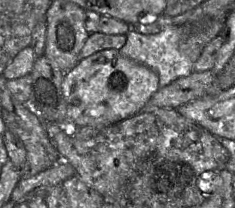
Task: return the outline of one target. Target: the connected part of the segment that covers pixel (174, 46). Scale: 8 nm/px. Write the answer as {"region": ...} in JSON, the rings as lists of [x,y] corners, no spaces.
{"region":[[[179,27],[168,28],[154,35],[144,35],[130,30],[125,45],[119,53],[158,75],[159,87],[189,76],[193,62],[179,48]]]}

